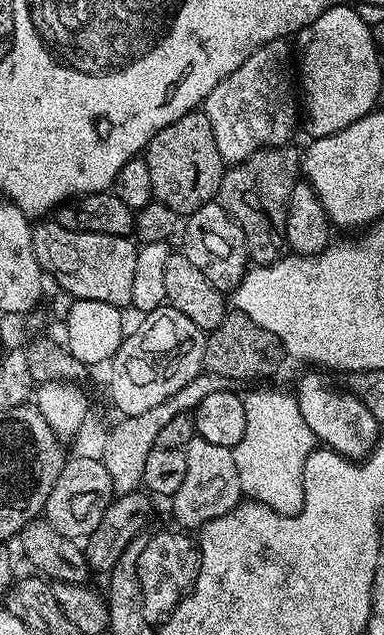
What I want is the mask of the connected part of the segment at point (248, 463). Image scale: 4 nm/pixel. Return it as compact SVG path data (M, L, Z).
M254 390L244 398L244 436L233 446L236 476L247 499L262 502L278 514L299 514L304 492L302 477L308 456L316 448L312 428L300 416L298 399L282 390Z

